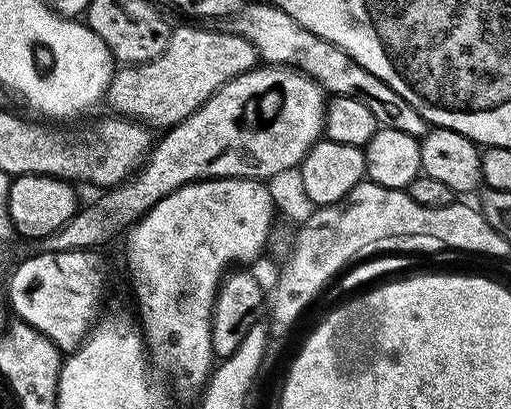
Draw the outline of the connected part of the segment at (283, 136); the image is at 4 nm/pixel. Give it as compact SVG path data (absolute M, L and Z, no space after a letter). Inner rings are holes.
M255 65L243 75L230 79L196 113L192 113L175 127L169 128L162 140L153 144L144 166L133 177L117 187L109 188L96 203L83 206L73 218L56 233L48 237L31 240L27 254L42 252L66 252L89 250L104 244L120 229L129 228L146 215L164 197L168 197L178 187L196 183L200 179L256 179L270 181L273 175L282 175L301 164L302 158L318 142L324 131L324 92L315 79L309 79L294 67Z

